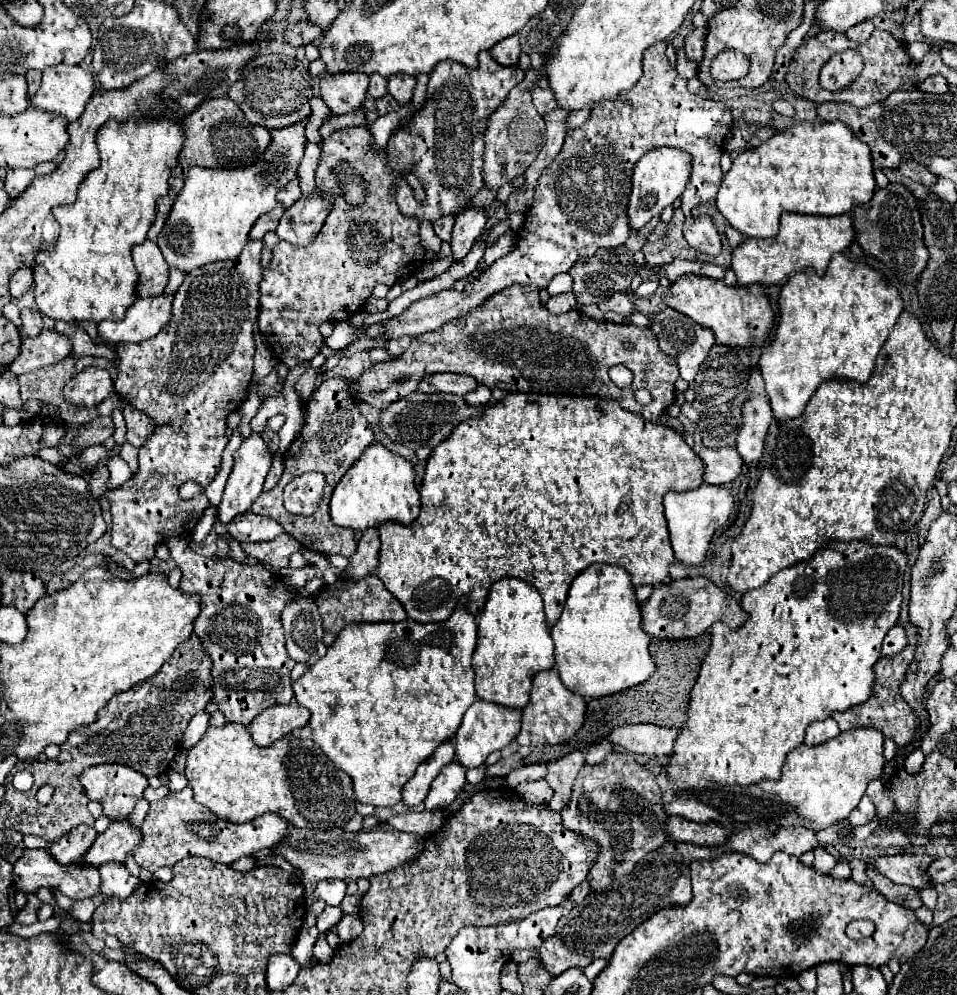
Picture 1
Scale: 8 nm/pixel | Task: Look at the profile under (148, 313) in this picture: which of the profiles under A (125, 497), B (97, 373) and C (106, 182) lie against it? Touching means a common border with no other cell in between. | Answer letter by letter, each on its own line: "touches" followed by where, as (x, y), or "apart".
A: touches (154, 334)
B: apart
C: touches (120, 318)

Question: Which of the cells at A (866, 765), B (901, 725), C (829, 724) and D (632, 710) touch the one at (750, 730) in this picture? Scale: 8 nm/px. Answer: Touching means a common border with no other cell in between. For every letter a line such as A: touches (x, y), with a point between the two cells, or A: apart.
A: touches (751, 783)
B: touches (871, 691)
C: touches (811, 723)
D: touches (696, 678)

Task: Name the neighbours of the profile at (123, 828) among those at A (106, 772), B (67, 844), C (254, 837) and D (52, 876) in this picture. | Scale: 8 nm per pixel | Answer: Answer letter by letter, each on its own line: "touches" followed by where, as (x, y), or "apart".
A: touches (118, 820)
B: touches (89, 848)
C: touches (141, 839)
D: touches (89, 863)

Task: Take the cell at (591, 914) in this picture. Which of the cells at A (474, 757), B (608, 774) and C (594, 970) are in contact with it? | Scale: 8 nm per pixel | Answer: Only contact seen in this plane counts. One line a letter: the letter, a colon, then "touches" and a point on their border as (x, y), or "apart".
A: apart
B: touches (633, 867)
C: touches (596, 958)

